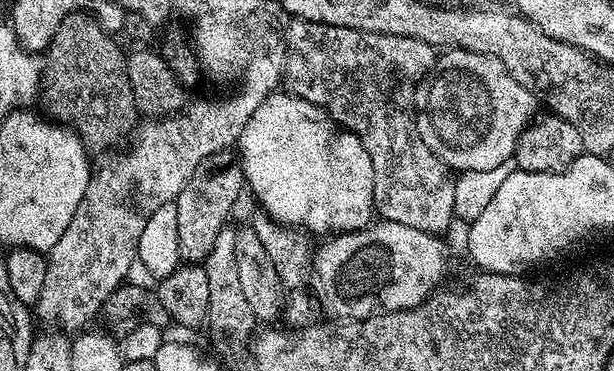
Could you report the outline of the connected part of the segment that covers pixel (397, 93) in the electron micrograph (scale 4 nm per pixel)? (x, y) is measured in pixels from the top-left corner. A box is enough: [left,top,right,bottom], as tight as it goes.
[284,18,455,236]

